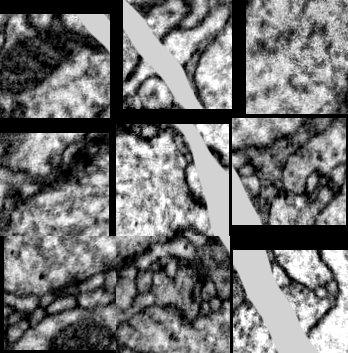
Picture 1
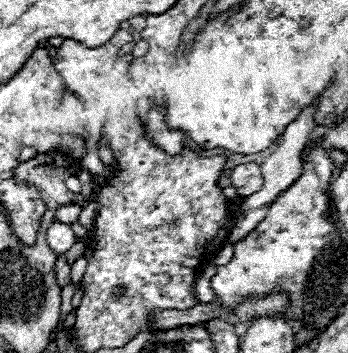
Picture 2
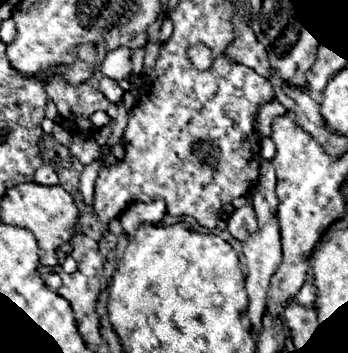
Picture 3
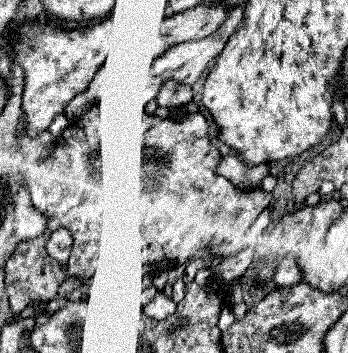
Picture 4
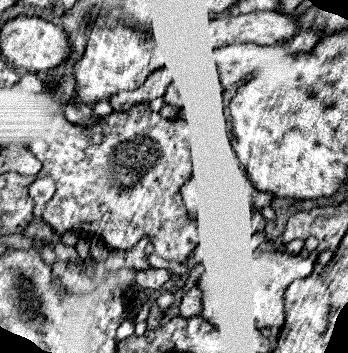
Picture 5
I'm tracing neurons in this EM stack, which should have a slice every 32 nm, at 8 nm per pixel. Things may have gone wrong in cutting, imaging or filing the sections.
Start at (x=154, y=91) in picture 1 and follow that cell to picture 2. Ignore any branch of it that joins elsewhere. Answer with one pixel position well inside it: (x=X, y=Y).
(x=246, y=178)

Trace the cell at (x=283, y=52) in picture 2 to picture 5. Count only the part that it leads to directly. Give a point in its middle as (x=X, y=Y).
(x=290, y=129)

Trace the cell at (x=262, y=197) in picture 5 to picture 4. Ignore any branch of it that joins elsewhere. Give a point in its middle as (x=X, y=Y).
(x=247, y=178)

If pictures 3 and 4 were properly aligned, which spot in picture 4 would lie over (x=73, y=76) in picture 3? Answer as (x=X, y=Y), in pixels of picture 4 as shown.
(x=188, y=323)

